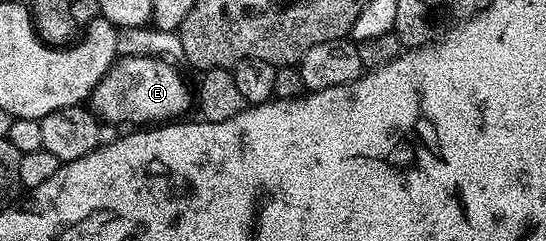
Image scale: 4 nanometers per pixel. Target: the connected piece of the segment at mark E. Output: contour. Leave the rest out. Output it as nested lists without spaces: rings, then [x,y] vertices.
[[[119,57],[95,86],[88,99],[89,109],[103,123],[115,122],[118,126],[130,125],[126,126],[130,128],[181,119],[189,106],[191,109],[192,90],[170,66],[173,65],[161,58]]]

